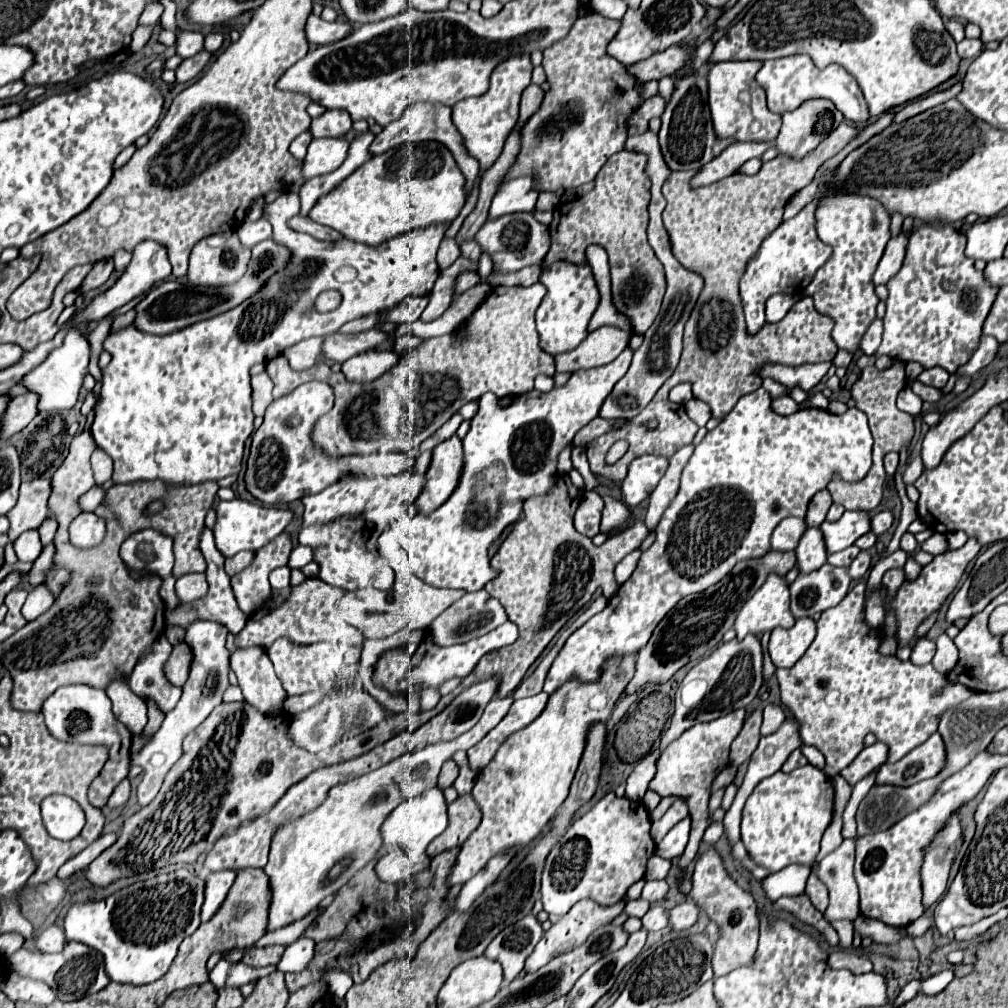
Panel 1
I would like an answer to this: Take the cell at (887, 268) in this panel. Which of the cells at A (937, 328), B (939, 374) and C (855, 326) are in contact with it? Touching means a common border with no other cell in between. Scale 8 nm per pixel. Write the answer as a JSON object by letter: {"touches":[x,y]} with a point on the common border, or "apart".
{"A":{"touches":[902,262]},"B":"apart","C":{"touches":[878,262]}}

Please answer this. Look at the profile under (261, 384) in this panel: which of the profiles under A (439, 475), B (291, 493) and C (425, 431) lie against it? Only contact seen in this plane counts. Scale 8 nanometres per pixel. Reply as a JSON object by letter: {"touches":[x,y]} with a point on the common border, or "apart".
{"A":"apart","B":{"touches":[268,406]},"C":{"touches":[272,383]}}

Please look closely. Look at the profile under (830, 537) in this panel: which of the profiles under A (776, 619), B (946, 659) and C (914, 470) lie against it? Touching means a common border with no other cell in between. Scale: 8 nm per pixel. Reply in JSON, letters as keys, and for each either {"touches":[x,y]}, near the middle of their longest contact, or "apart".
{"A":"apart","B":"apart","C":"apart"}

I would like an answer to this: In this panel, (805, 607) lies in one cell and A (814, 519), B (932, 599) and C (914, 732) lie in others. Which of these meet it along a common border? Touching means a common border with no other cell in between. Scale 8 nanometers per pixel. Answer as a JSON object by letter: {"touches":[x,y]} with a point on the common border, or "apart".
{"A":"apart","B":"apart","C":{"touches":[841,601]}}

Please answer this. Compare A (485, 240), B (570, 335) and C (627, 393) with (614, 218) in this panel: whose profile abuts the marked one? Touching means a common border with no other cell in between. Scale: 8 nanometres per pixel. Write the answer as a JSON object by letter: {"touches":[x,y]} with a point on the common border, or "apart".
{"A":{"touches":[550,242]},"B":{"touches":[564,260]},"C":{"touches":[647,208]}}

